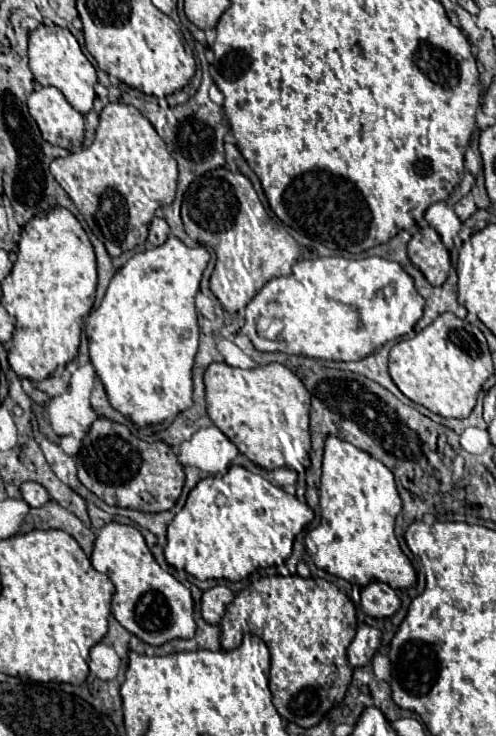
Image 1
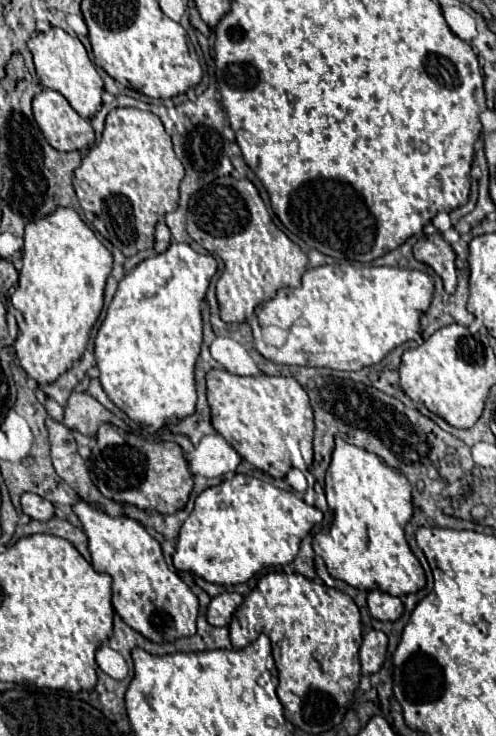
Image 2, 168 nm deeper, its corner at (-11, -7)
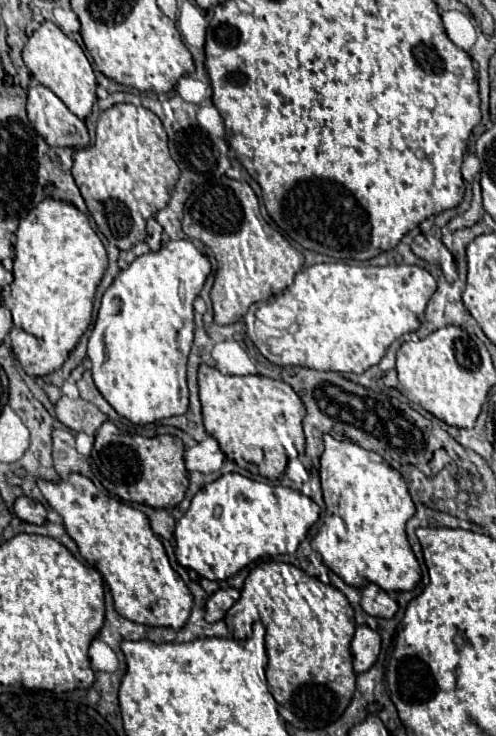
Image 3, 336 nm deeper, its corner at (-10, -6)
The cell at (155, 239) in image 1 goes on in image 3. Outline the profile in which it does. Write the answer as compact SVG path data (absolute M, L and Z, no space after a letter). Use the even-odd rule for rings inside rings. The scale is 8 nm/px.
M150 217L150 219L148 219L148 239L146 239L146 243L150 245L152 251L158 251L158 249L160 249L162 231L164 231L164 229L160 227L160 223L158 223L154 217Z

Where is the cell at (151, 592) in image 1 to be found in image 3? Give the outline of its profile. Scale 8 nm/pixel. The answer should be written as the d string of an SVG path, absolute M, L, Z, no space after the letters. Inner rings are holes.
M70 475L68 481L60 483L38 481L38 487L50 507L62 515L64 527L76 541L80 555L98 569L108 583L114 607L122 617L148 627L170 627L174 631L186 625L194 603L192 593L170 567L164 547L152 533L142 511L128 507L114 497L106 497L84 475Z

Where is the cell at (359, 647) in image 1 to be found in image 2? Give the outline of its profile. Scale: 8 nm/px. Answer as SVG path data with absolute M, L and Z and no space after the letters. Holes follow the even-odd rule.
M369 630L363 636L363 644L361 644L361 672L365 676L379 672L383 660L385 660L385 652L387 652L387 636L381 630Z

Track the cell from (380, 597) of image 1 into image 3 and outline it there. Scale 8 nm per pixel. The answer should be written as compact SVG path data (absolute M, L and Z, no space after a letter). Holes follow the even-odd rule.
M370 583L362 589L360 605L368 615L384 617L384 619L394 617L394 613L398 611L398 603L394 599L390 599L390 595L374 583Z

